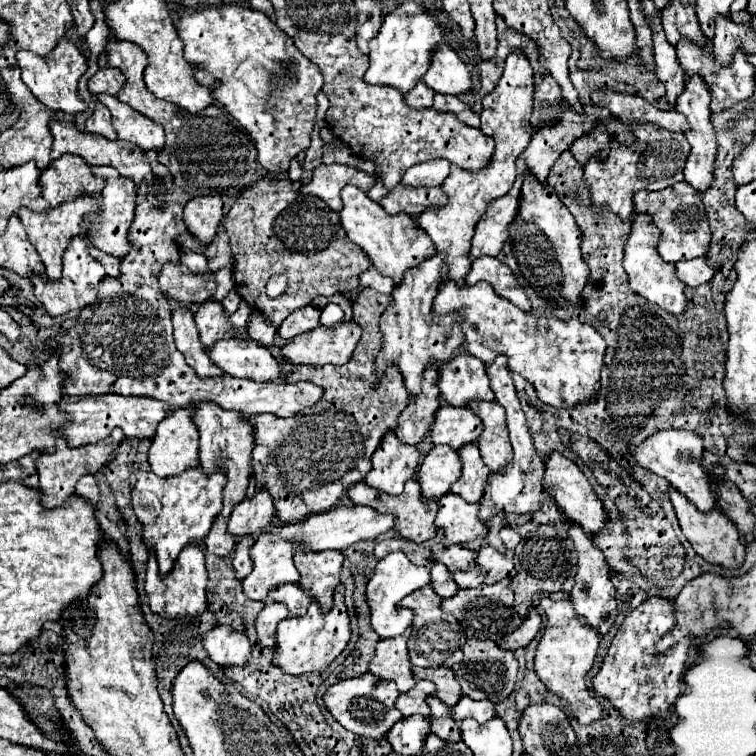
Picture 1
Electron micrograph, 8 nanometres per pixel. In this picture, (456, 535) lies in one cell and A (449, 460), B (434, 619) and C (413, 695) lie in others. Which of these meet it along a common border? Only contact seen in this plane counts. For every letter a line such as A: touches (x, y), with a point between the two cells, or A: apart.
A: touches (443, 495)
B: apart
C: apart

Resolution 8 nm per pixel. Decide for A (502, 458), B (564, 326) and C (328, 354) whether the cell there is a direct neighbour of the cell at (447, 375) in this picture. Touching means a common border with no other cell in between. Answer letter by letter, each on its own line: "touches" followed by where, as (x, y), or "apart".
A: touches (479, 399)
B: touches (476, 357)
C: apart

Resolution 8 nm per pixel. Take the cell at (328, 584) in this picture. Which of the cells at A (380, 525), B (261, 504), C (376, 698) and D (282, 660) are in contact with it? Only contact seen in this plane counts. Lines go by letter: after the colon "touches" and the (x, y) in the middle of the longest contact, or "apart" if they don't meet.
A: touches (320, 551)
B: apart
C: apart
D: touches (332, 604)

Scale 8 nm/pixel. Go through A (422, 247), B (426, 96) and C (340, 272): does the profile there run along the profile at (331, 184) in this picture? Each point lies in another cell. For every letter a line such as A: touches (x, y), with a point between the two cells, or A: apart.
A: touches (341, 191)
B: apart
C: touches (320, 199)

